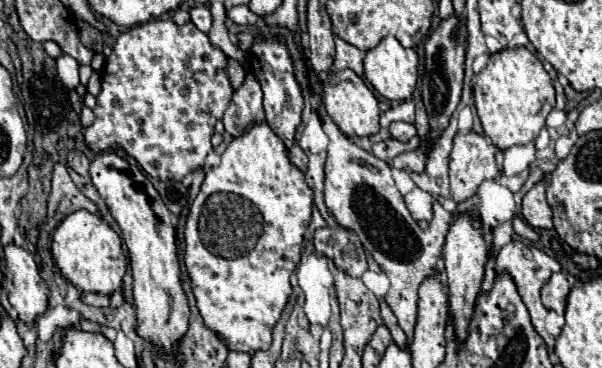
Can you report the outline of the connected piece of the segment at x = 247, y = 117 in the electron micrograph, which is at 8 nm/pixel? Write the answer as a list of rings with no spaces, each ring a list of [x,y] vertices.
[[[248,72],[242,88],[234,92],[232,102],[224,112],[224,118],[222,118],[224,132],[228,132],[230,136],[238,136],[248,126],[252,126],[256,118],[264,118],[262,94],[260,94],[260,84],[256,82],[254,74]]]

